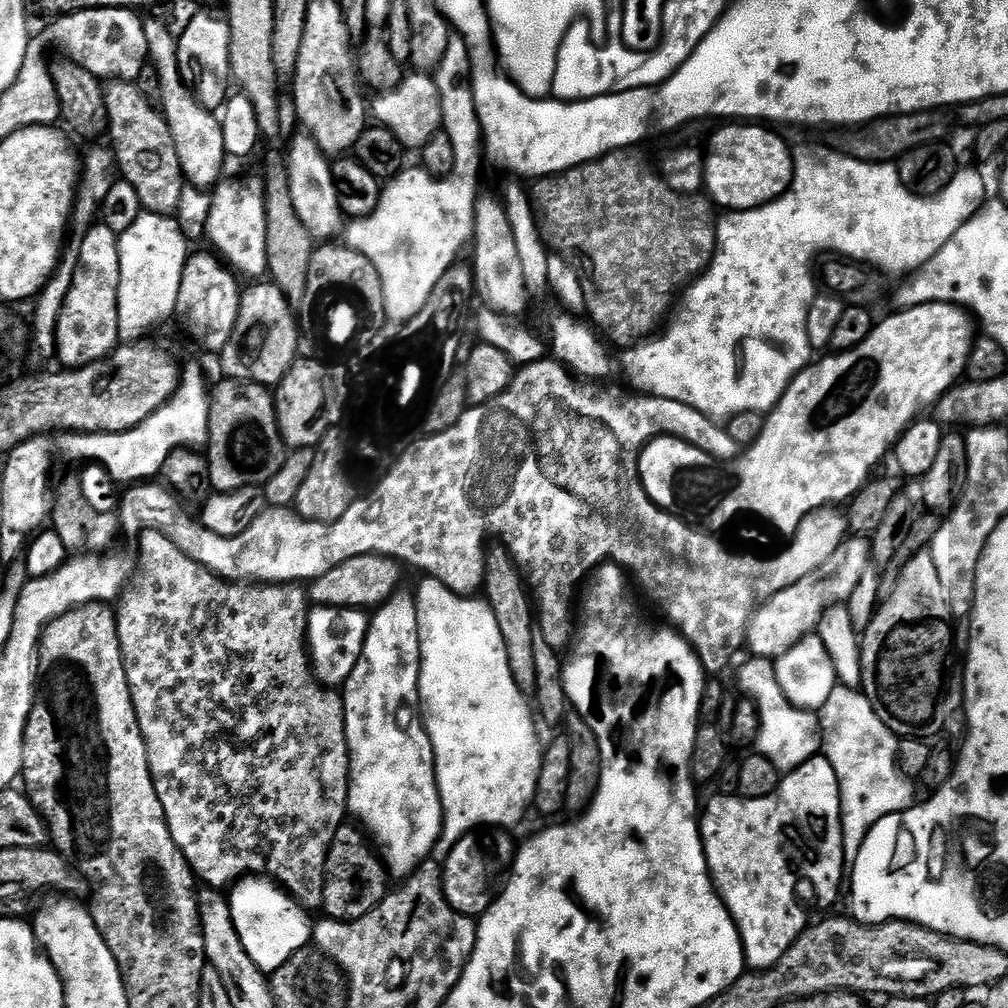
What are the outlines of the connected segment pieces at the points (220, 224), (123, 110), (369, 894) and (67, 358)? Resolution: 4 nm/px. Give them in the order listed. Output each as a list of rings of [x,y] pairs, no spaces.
[[[224,182],[220,184],[220,187],[224,189],[224,192],[219,188],[215,189],[212,208],[208,211],[207,239],[212,248],[220,244],[219,255],[232,256],[232,260],[236,260],[236,264],[244,268],[244,274],[252,272],[248,278],[249,281],[259,281],[268,272],[268,239],[266,238],[268,227],[265,224],[264,198],[248,195],[240,184],[238,186]]]
[[[112,82],[104,88],[104,103],[108,114],[110,136],[116,139],[115,151],[119,156],[119,171],[127,187],[136,192],[136,199],[145,209],[172,214],[180,202],[182,159],[176,154],[168,122],[144,97],[141,85],[136,82]]]
[[[351,818],[341,819],[338,830],[332,836],[332,845],[328,848],[328,855],[324,858],[324,885],[320,891],[320,919],[323,923],[329,924],[331,928],[346,929],[353,928],[362,922],[368,920],[370,914],[382,902],[384,895],[388,893],[390,883],[389,869],[380,858],[380,853],[373,844],[371,835],[366,831],[365,825],[359,819]]]
[[[102,222],[88,229],[79,241],[76,279],[56,323],[56,356],[65,369],[77,369],[102,360],[118,344],[119,242],[118,234]]]

